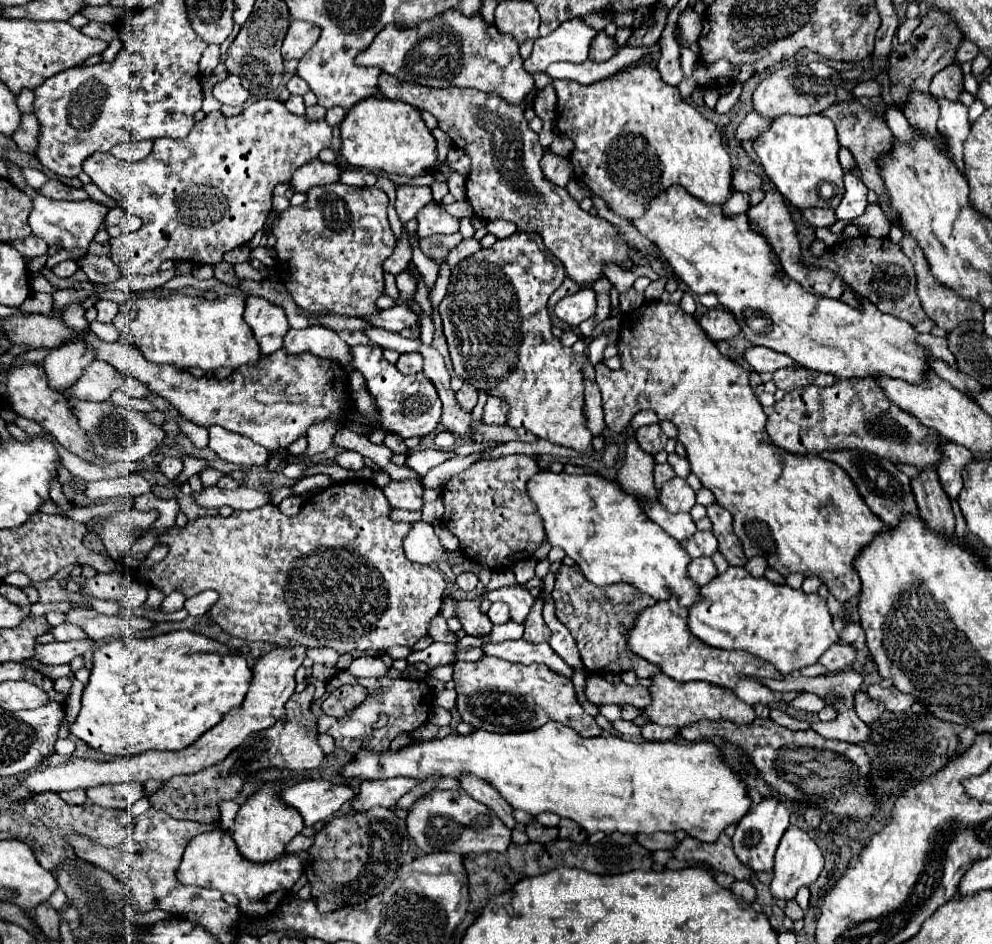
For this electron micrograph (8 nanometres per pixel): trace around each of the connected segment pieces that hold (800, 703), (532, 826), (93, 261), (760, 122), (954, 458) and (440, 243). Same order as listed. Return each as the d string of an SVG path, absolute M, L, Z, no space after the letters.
M801 693L793 703L787 703L795 709L805 709L805 711L813 711L813 713L819 713L823 707L825 707L825 699L823 697L817 697L813 693Z
M537 821L529 823L525 833L529 835L529 841L537 841L537 843L549 843L549 841L557 839L557 829L555 827L543 827Z
M85 255L79 261L79 269L83 273L87 273L87 277L91 279L91 283L113 283L121 277L121 273L117 273L117 267L113 265L113 261L109 261L109 257L95 257L95 255Z
M751 111L749 115L747 115L747 119L737 127L737 139L739 141L753 141L753 139L757 139L759 135L763 135L769 127L771 127L771 119L769 117L763 117L761 113L755 113L755 111Z
M941 443L941 463L937 467L941 485L945 489L945 493L951 499L959 497L959 491L963 489L963 479L961 479L961 469L973 461L973 453L957 443Z
M455 233L455 235L449 235L445 239L435 239L435 237L425 237L425 239L419 239L419 245L421 245L421 251L429 257L433 257L439 265L445 261L449 249L453 249L453 245L459 245L463 241L461 233Z

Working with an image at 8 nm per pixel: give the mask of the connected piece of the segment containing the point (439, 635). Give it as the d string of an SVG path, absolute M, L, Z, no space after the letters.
M437 615L435 619L429 621L429 631L427 633L433 637L433 641L443 641L443 643L455 643L457 641L455 633L449 631L449 627L447 627L447 623L441 615Z

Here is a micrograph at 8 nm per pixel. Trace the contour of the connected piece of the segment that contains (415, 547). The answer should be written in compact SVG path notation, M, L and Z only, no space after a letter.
M415 521L411 523L409 533L403 539L403 549L409 561L415 563L437 563L437 561L453 561L453 563L463 563L465 557L463 553L455 551L451 555L443 553L443 547L439 543L439 537L433 531L433 525L425 521Z

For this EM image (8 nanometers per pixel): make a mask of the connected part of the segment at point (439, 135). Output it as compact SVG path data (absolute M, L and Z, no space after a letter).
M439 127L433 131L433 137L437 141L437 161L443 163L445 157L447 157L447 153L449 153L449 149L451 149L451 141L449 141L447 133L443 133Z

